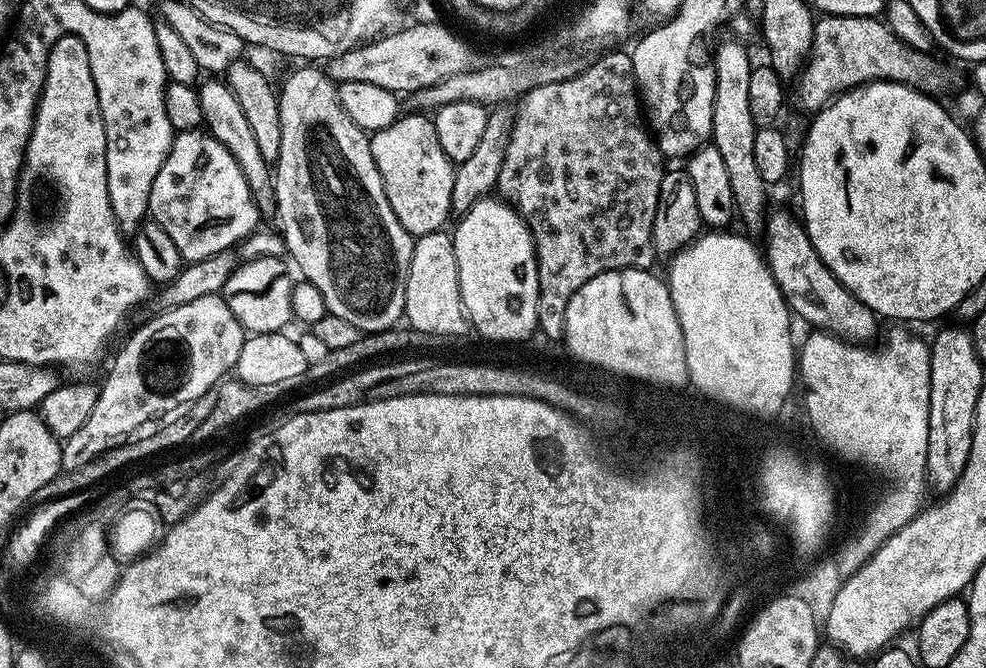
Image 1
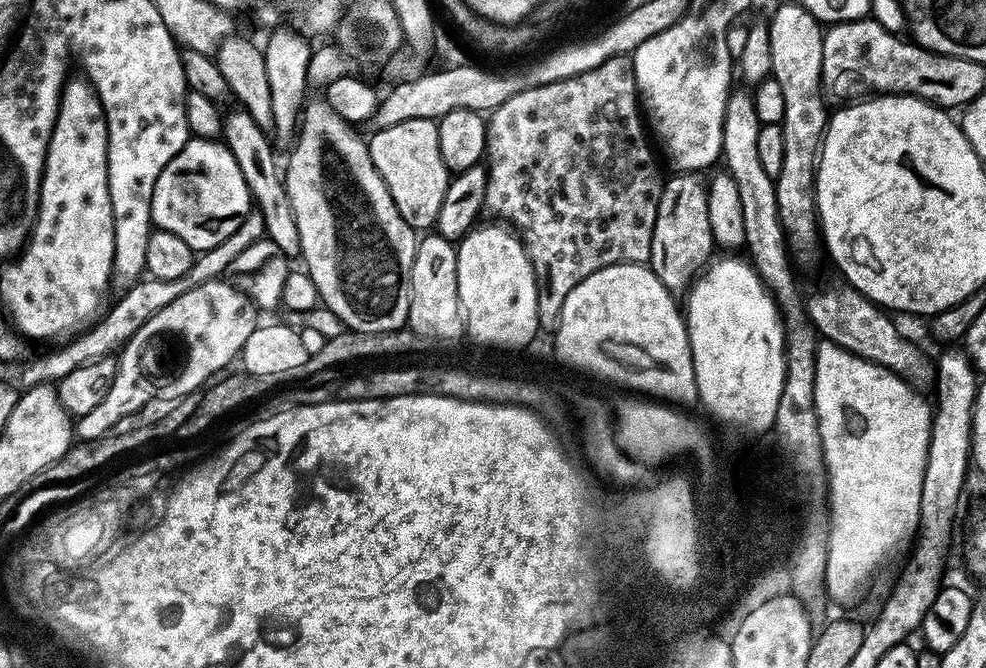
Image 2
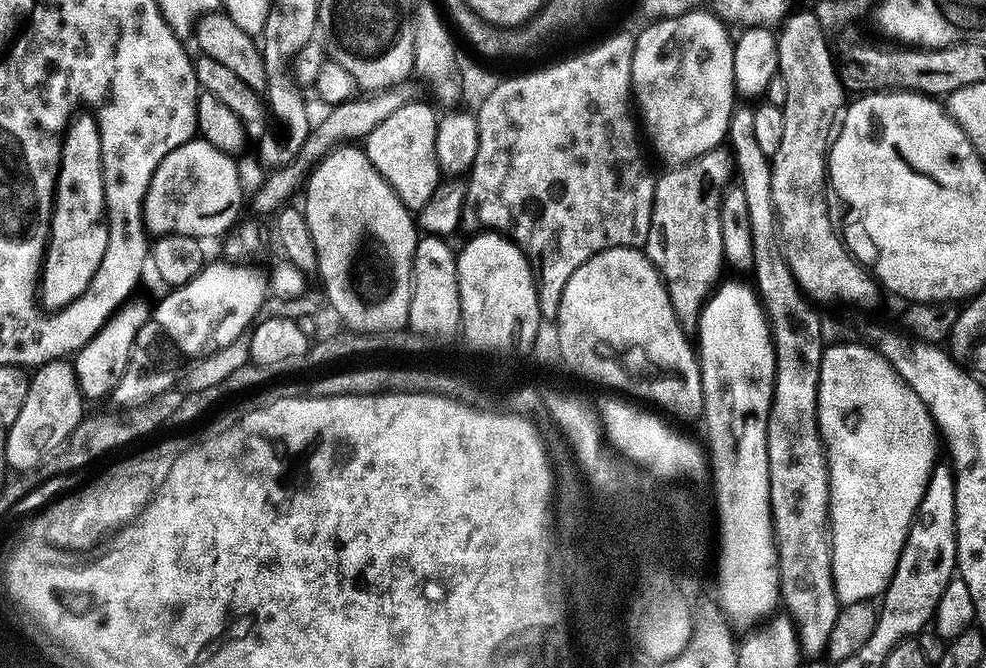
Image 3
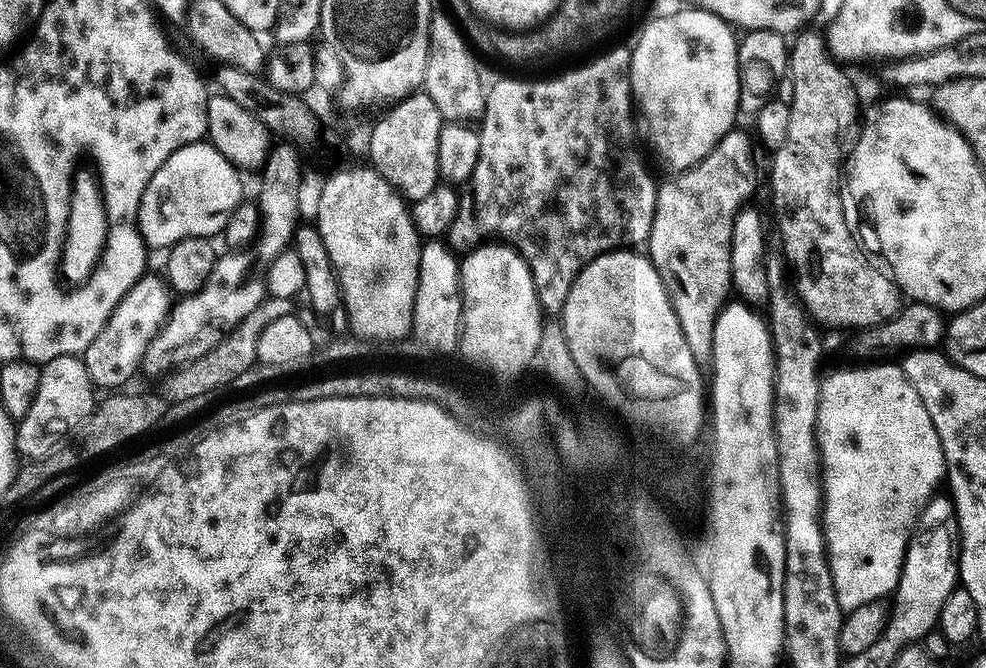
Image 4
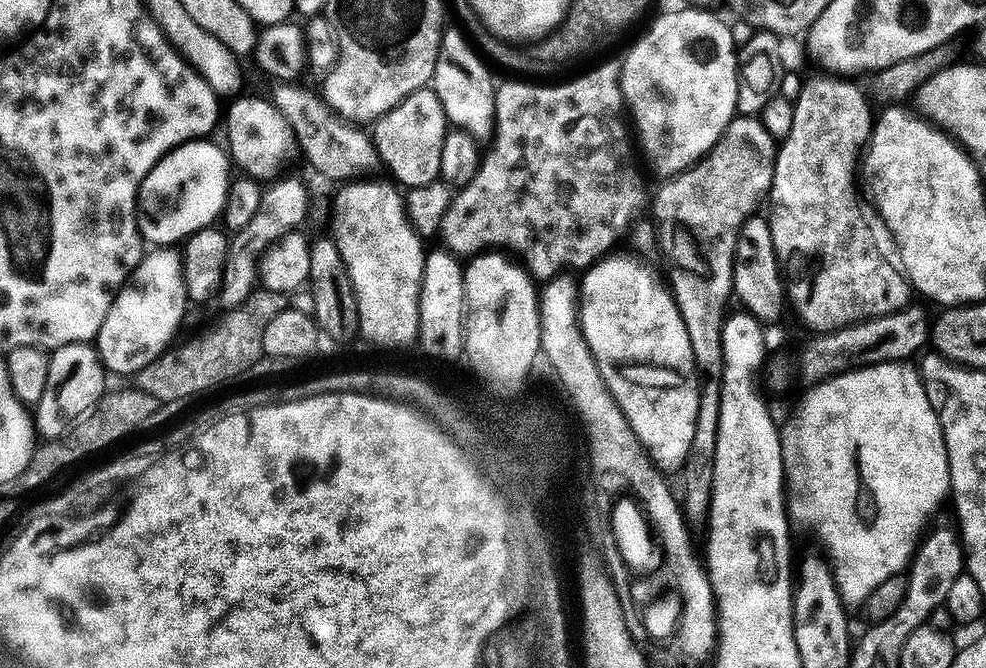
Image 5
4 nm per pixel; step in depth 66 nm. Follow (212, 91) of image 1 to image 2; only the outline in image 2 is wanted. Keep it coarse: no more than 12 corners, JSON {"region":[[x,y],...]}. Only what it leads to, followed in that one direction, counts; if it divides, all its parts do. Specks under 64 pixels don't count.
{"region":[[235,110],[223,119],[267,239],[299,259],[300,239],[283,181],[264,166],[258,125]]}

